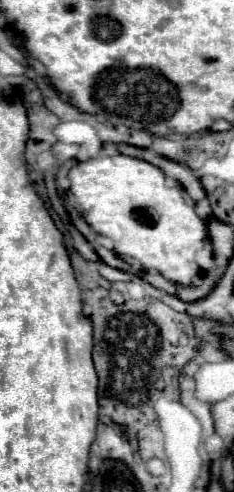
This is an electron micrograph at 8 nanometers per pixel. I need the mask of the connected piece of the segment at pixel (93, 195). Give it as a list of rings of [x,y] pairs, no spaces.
[[[124,154],[90,158],[86,162],[80,162],[70,170],[70,182],[70,194],[74,196],[78,210],[86,218],[88,226],[98,234],[108,236],[114,242],[114,252],[118,256],[134,258],[146,270],[154,268],[164,278],[176,284],[192,286],[192,278],[200,274],[200,266],[194,262],[194,256],[196,250],[200,250],[208,242],[208,226],[202,218],[198,218],[194,202],[190,202],[190,196],[180,184],[166,186],[166,174],[158,166]]]

